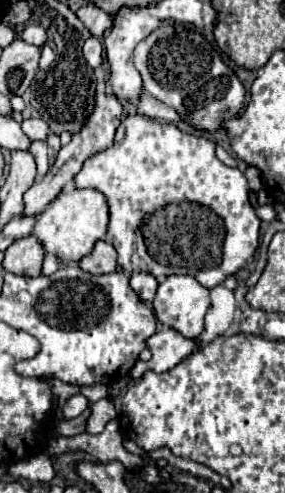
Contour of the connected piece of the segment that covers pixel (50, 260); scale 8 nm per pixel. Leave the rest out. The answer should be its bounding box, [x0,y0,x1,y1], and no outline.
[43,253,61,275]

